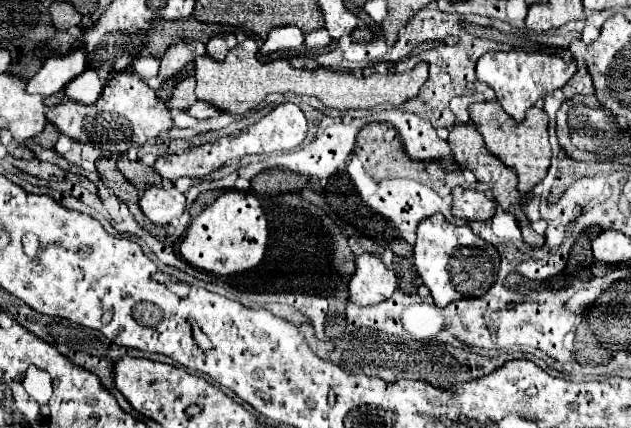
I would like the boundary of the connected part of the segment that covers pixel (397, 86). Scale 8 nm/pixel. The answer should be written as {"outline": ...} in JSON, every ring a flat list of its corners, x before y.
{"outline":[[247,39,243,45,233,47,227,53,223,63,217,63,209,55,195,59,195,79,197,79,197,99,207,101,225,113,247,113,255,109,265,95,269,93,293,93,293,95,309,95,317,97,325,107,331,109,369,109,381,103,403,105,407,99,413,99,421,85,427,81,427,63,419,63,415,69,405,73,371,73,367,77,355,77,351,71,335,71,335,69,315,69,315,71,299,71,293,69,287,61,275,59,269,63,261,63,257,59,257,43]]}

